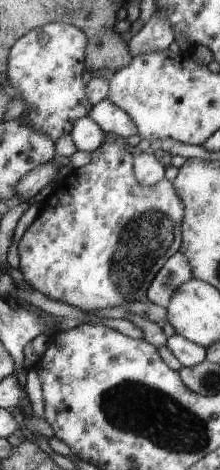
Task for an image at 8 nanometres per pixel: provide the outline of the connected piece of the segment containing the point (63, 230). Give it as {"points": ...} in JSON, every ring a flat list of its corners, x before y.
{"points":[[119,136,115,137,115,139,105,139,92,152,89,163,73,169,64,180,58,183,58,188,42,203,35,220,26,229,18,243,21,277,25,278,29,284,37,289,39,293,43,293,45,297,56,302,67,303,67,305,79,308,82,312,87,311,87,313,145,300,149,285,152,284,157,272,168,263,169,257,180,251,182,243,181,225,185,216,184,201,181,201,181,198,177,195,177,190,171,180,164,177,153,187,145,187,145,185,141,185,140,181,137,181,136,174,133,171,135,152,126,144,124,137]]}

